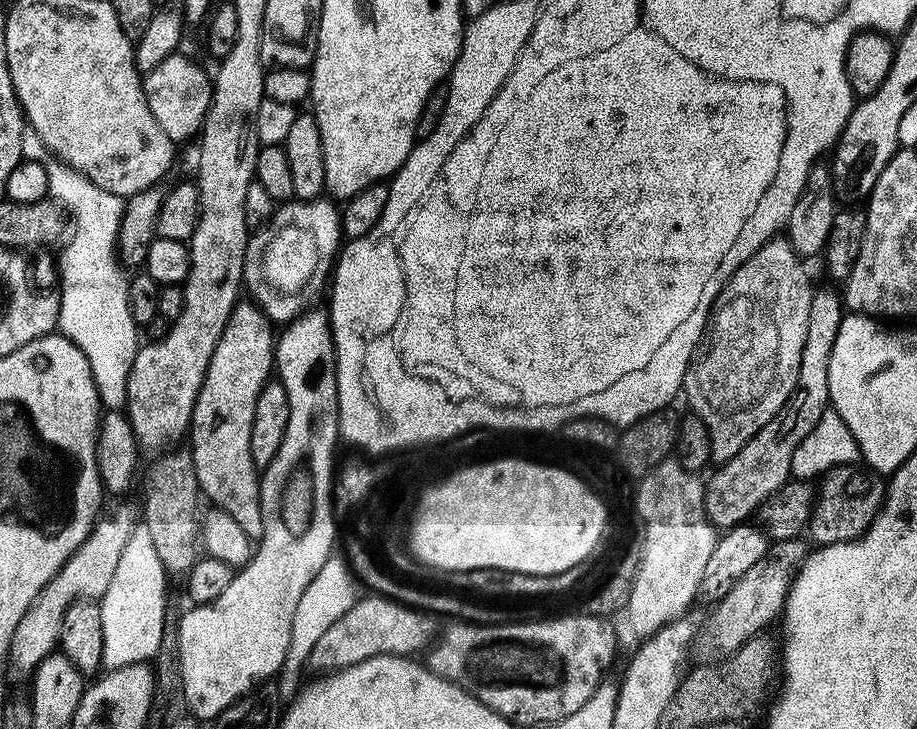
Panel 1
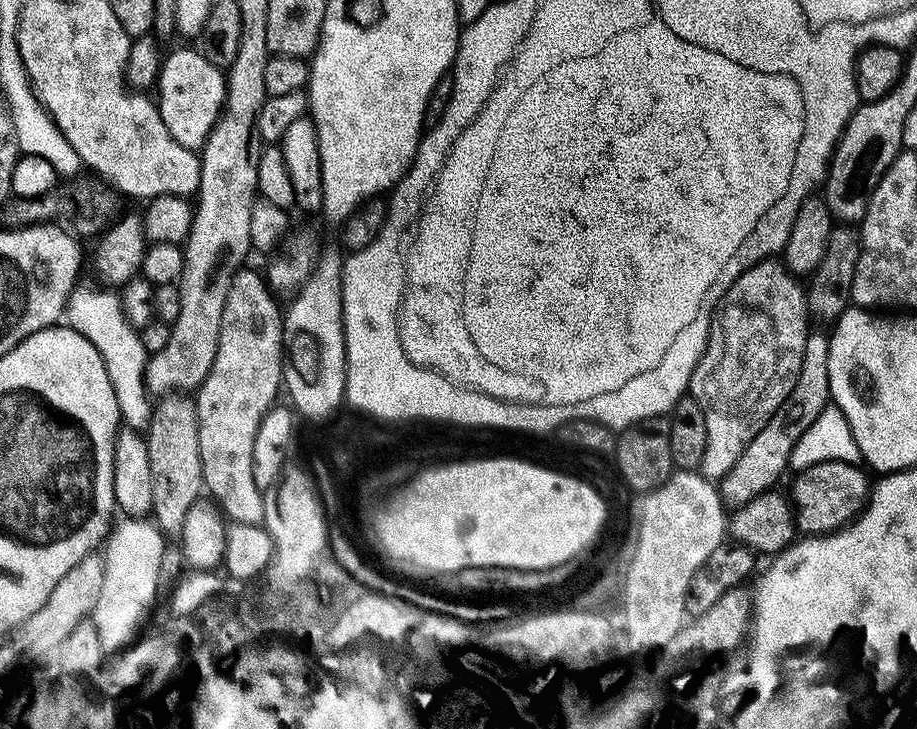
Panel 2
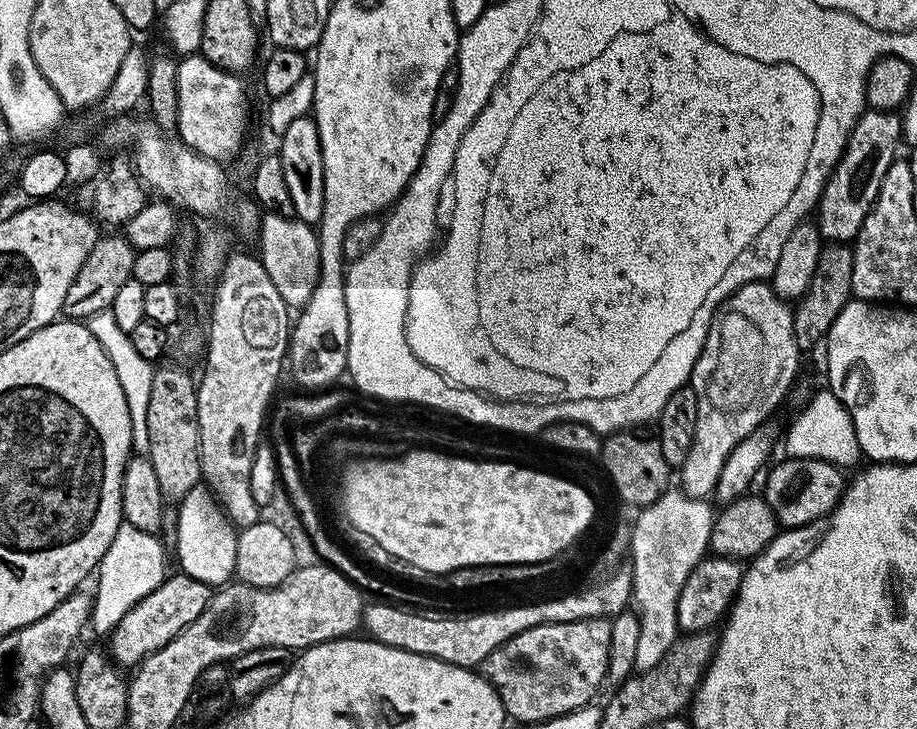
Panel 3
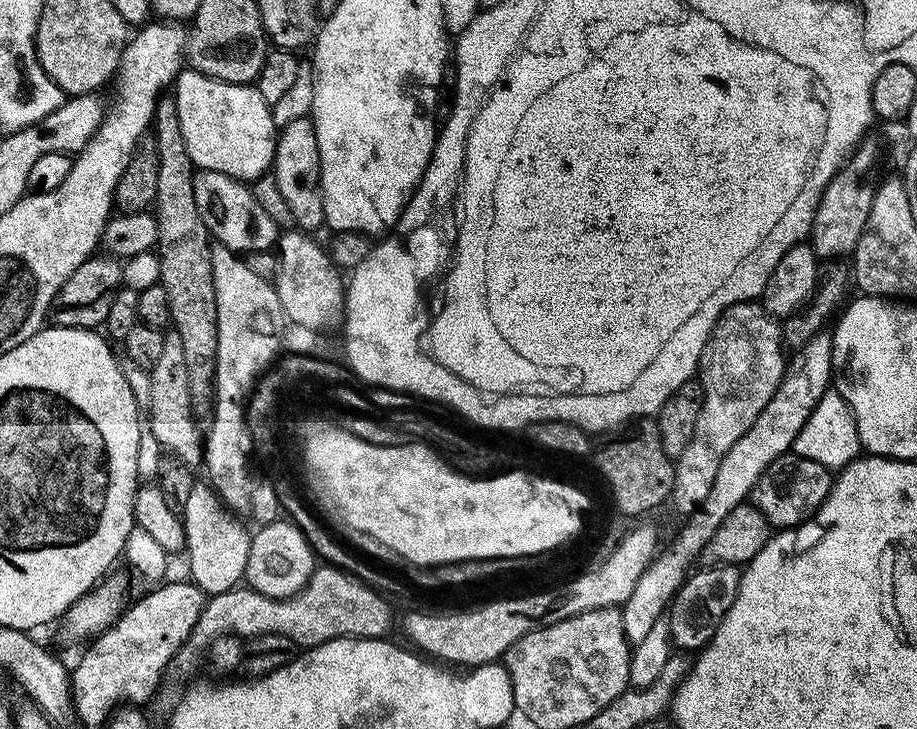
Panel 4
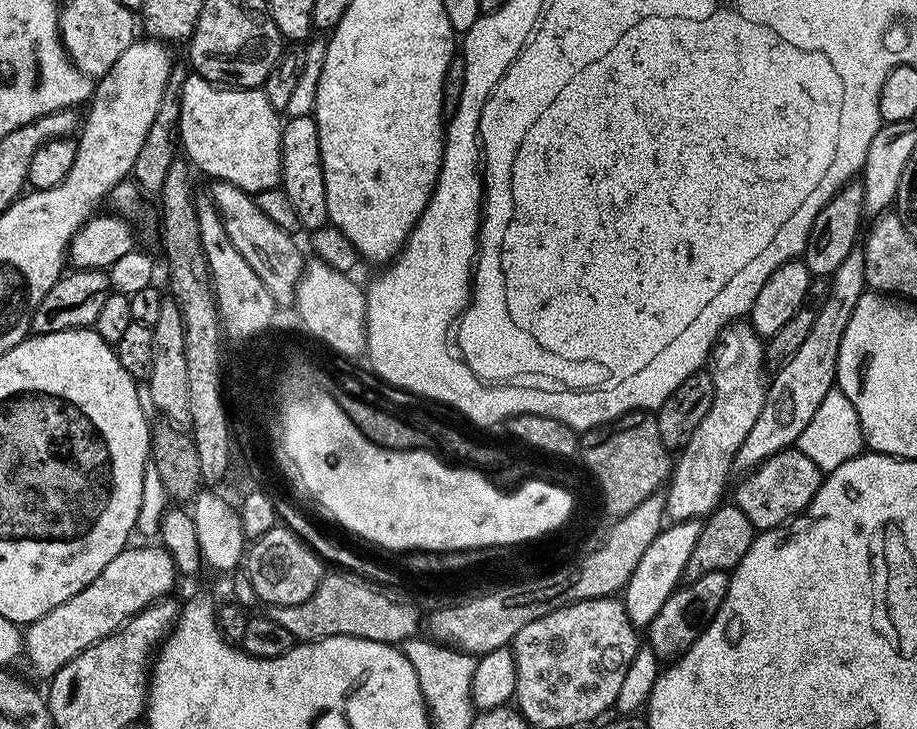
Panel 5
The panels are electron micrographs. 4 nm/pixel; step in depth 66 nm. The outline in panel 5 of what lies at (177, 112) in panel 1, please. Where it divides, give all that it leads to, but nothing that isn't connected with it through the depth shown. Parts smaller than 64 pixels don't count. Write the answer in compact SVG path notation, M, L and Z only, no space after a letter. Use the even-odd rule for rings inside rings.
M195 74L185 78L178 140L191 167L201 168L213 181L224 180L253 194L277 187L282 170L281 127L281 113L270 106L260 88L226 88Z

